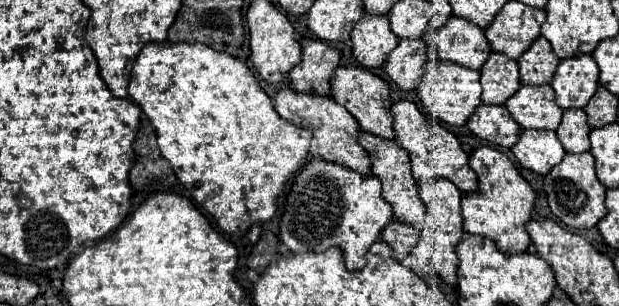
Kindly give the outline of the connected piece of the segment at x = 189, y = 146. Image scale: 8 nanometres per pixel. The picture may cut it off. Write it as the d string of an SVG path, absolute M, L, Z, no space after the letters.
M150 41L134 61L128 93L156 129L158 149L174 167L180 183L226 233L242 233L250 225L270 219L276 213L276 199L286 181L300 171L308 157L310 131L282 119L274 111L272 99L264 93L252 69L230 53L214 51L200 43Z

